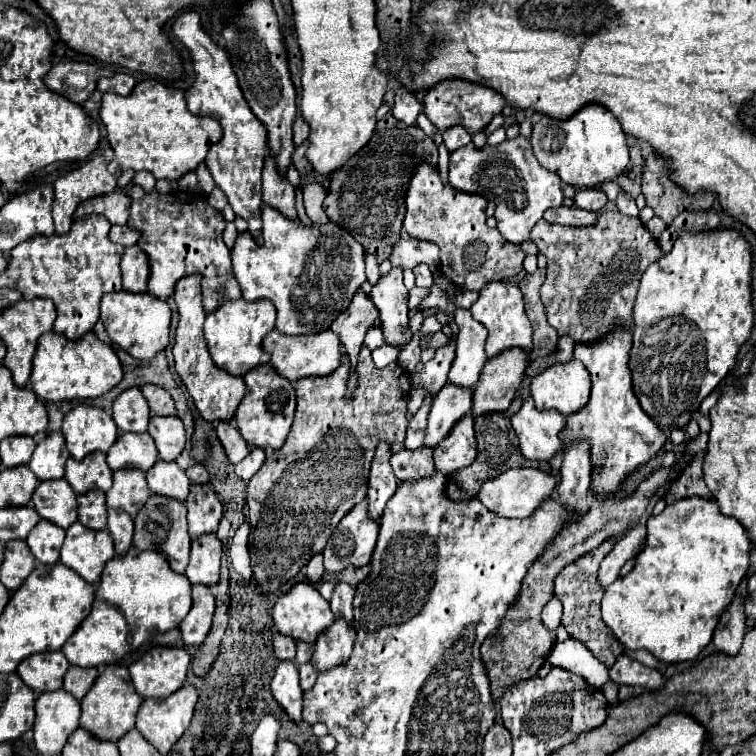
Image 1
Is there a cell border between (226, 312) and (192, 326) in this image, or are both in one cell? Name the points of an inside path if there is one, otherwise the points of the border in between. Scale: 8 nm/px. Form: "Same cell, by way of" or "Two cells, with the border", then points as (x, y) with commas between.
Two cells, with the border (207, 313), (203, 333), (206, 337), (207, 349), (210, 351), (212, 360), (214, 360), (216, 366), (222, 367), (227, 373), (243, 377)

